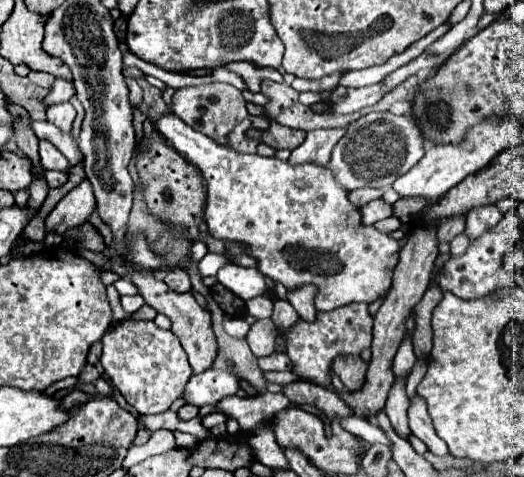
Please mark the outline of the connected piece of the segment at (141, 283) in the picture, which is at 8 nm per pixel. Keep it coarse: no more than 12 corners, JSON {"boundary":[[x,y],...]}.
{"boundary":[[113,253],[145,303],[171,319],[193,373],[217,357],[211,315],[193,293],[175,293]]}

